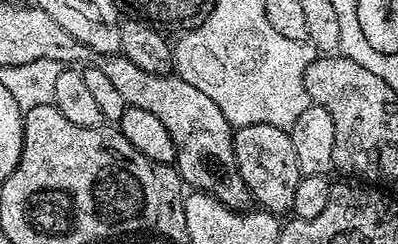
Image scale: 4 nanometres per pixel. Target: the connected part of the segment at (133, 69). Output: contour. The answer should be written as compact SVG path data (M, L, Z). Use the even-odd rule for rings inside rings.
M111 56L104 62L107 63L102 63L101 68L117 88L121 100L125 100L128 106L153 112L157 120L165 124L175 149L173 165L184 183L192 191L213 196L230 210L246 211L253 199L237 168L237 156L233 152L235 135L223 107L213 104L213 100L209 100L201 88L193 88L193 84L174 73L145 72L145 68L137 68L133 60L122 56Z

